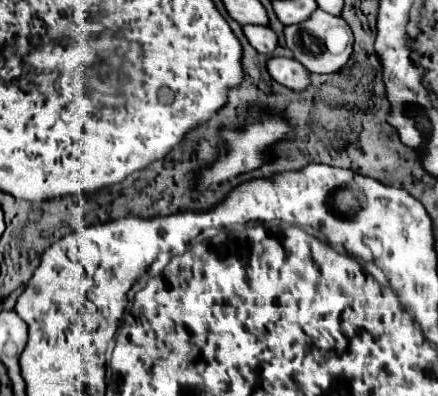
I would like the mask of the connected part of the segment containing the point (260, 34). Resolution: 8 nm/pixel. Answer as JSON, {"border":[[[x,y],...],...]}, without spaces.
{"border":[[[245,26],[243,32],[245,32],[245,36],[249,38],[251,46],[253,46],[257,52],[261,52],[261,54],[271,56],[271,54],[275,52],[277,44],[279,44],[277,34],[275,34],[269,26]]]}

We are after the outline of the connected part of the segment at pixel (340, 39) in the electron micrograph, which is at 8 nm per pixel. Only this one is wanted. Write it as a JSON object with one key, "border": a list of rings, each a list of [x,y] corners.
{"border":[[[319,8],[305,22],[285,26],[285,38],[287,38],[285,40],[287,46],[295,54],[295,60],[303,62],[307,66],[307,70],[311,70],[313,74],[337,72],[339,68],[345,66],[345,62],[353,54],[353,32],[351,32],[349,24],[341,16],[327,14]]]}

